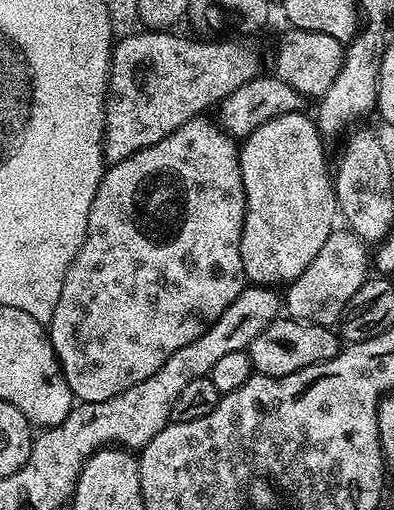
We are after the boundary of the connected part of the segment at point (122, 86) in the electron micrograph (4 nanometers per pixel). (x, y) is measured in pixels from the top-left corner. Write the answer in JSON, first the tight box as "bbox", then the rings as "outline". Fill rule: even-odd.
{"bbox":[102,31,260,163],"outline":[[[174,31],[141,32],[134,33],[131,37],[124,38],[123,41],[115,40],[110,50],[110,83],[106,98],[106,130],[104,131],[104,139],[102,140],[103,158],[110,163],[123,161],[131,157],[133,153],[139,153],[156,143],[160,143],[160,139],[172,135],[172,131],[176,131],[184,123],[192,120],[193,117],[205,114],[207,112],[206,108],[209,105],[210,108],[217,106],[218,102],[224,100],[232,91],[236,91],[236,87],[244,87],[244,83],[248,83],[252,78],[259,76],[260,73],[257,59],[249,57],[240,46],[233,45],[230,41],[193,41],[190,37],[177,37],[177,32]]]}

